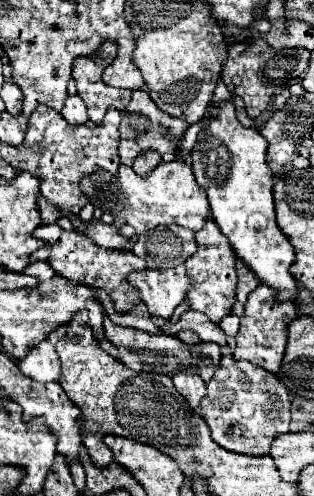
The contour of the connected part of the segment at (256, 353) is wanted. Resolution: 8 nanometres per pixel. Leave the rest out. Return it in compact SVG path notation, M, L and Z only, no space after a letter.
M259 284L245 302L245 314L241 316L241 328L235 336L237 348L233 352L235 360L247 360L255 366L261 366L269 372L277 372L283 362L283 352L287 346L287 324L295 320L297 306L291 304L275 304L275 290Z

